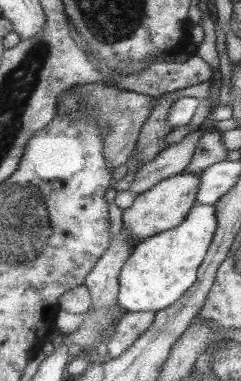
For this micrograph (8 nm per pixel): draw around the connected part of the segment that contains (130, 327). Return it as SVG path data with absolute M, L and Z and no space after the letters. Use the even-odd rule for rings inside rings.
M127 311L118 321L116 332L108 343L108 358L122 357L154 326L156 319L157 312Z

